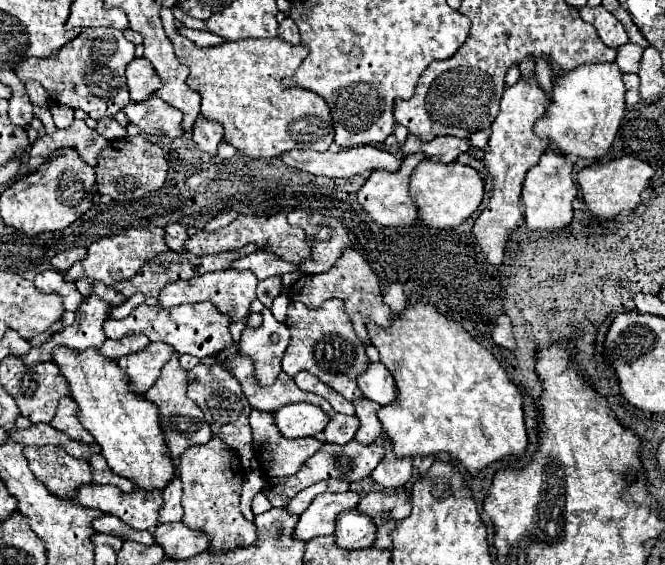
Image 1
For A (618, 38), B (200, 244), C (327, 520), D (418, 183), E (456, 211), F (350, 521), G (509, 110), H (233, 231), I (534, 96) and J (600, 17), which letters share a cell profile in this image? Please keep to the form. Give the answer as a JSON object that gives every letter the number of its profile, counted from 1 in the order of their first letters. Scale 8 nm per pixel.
{"A":1,"B":2,"C":3,"D":4,"E":4,"F":5,"G":6,"H":2,"I":6,"J":1}

